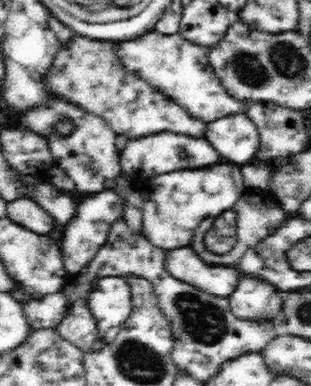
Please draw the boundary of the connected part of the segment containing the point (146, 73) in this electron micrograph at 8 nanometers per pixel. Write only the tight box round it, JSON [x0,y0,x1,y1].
[119,32,249,124]

